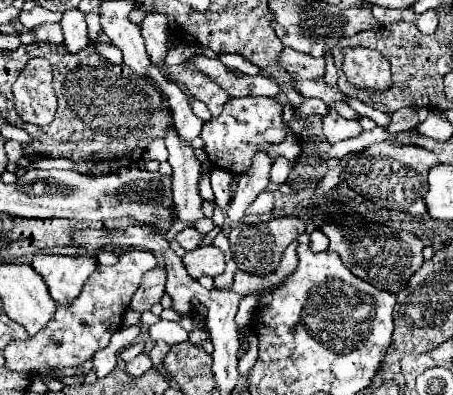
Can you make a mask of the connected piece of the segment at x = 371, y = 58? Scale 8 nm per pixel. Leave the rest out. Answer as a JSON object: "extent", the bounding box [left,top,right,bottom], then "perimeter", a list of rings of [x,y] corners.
{"extent":[343,47,391,91],"perimeter":[[[347,47],[343,53],[343,73],[353,85],[379,91],[391,87],[389,63],[381,53],[365,47]]]}

